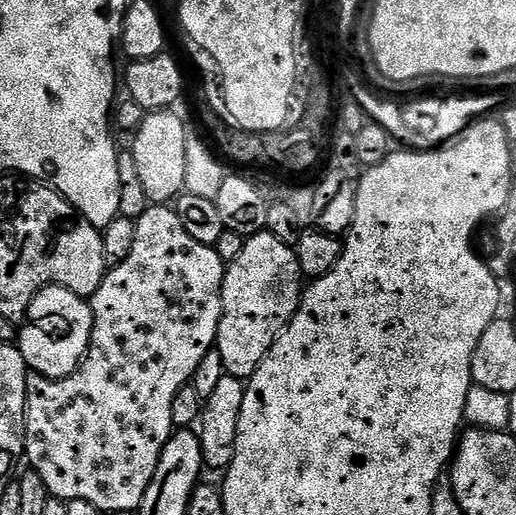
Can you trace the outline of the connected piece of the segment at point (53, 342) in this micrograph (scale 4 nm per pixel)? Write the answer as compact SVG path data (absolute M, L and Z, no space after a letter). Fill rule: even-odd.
M52 284L39 290L28 307L27 320L31 321L20 333L16 346L29 370L41 378L55 381L70 376L80 366L88 351L93 333L93 311L83 297L64 286Z

